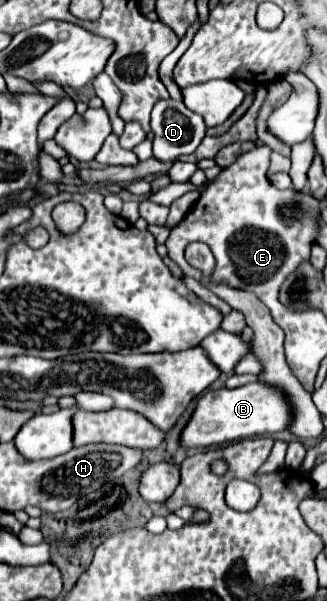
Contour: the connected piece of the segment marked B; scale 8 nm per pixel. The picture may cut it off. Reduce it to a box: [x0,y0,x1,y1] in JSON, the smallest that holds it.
[179,382,291,448]

